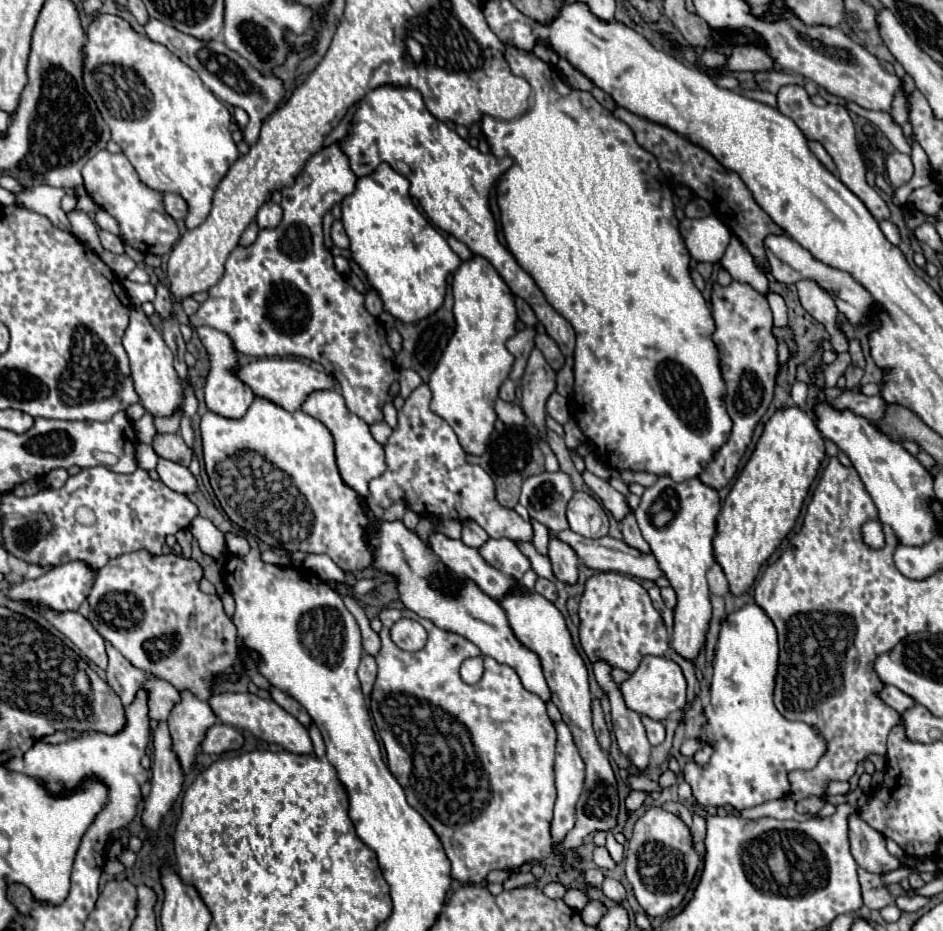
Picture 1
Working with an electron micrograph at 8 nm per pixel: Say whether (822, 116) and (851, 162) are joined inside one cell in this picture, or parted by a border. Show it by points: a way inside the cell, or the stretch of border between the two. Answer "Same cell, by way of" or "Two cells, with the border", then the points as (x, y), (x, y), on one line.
Same cell, by way of (828, 129)

